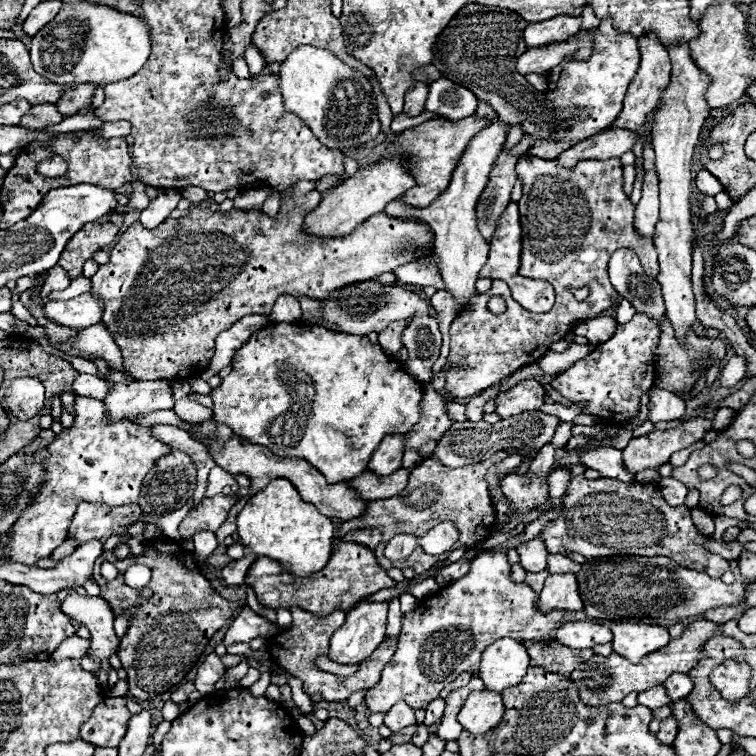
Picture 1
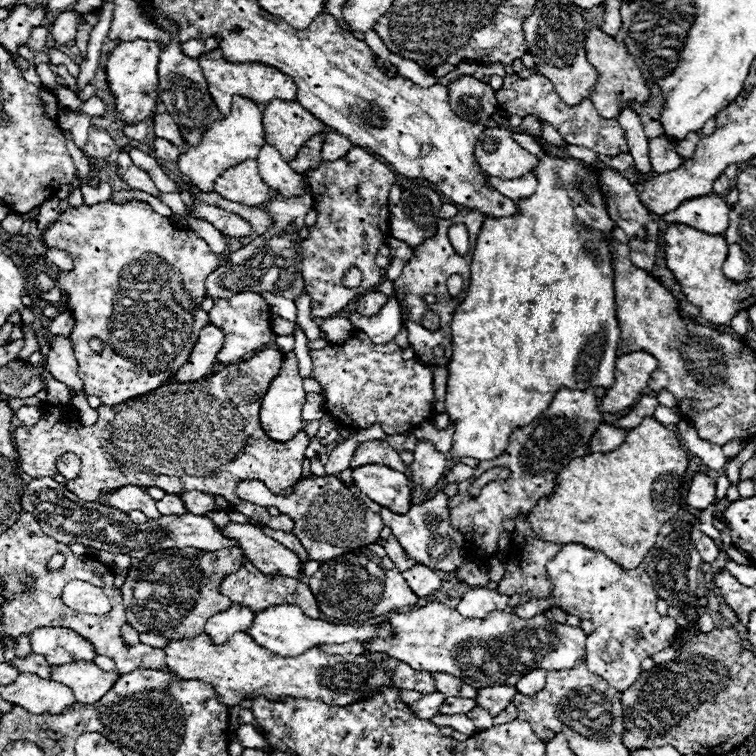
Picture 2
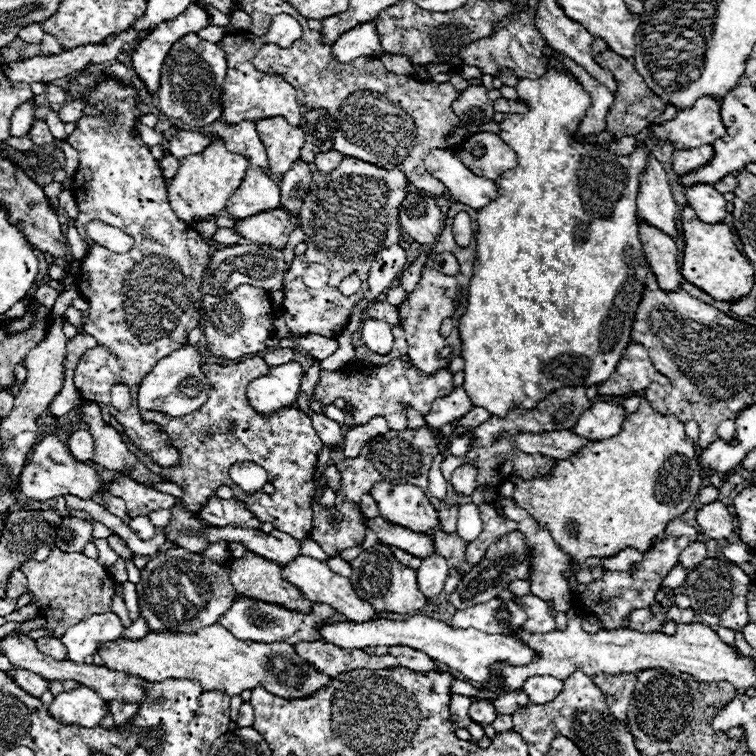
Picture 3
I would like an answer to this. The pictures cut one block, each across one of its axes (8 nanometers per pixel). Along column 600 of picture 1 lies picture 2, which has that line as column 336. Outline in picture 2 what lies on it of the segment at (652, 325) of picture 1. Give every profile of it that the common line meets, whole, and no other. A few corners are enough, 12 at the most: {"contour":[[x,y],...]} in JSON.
{"contour":[[356,330],[312,350],[344,426],[408,434],[432,416],[432,368]]}

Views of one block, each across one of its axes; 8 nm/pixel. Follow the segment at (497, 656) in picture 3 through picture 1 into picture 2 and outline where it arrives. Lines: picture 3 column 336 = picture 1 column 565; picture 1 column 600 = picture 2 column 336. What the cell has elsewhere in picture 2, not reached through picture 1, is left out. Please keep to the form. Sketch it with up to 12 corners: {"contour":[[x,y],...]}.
{"contour":[[294,604],[254,612],[246,634],[280,656],[390,636],[390,626],[308,618]]}

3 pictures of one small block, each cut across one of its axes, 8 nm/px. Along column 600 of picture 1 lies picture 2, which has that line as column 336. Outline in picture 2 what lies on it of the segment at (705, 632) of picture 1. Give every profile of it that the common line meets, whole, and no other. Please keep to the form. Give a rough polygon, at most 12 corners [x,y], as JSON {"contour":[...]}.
{"contour":[[244,632],[164,646],[180,680],[236,706],[320,698],[346,706],[392,686],[366,654],[282,658]]}

